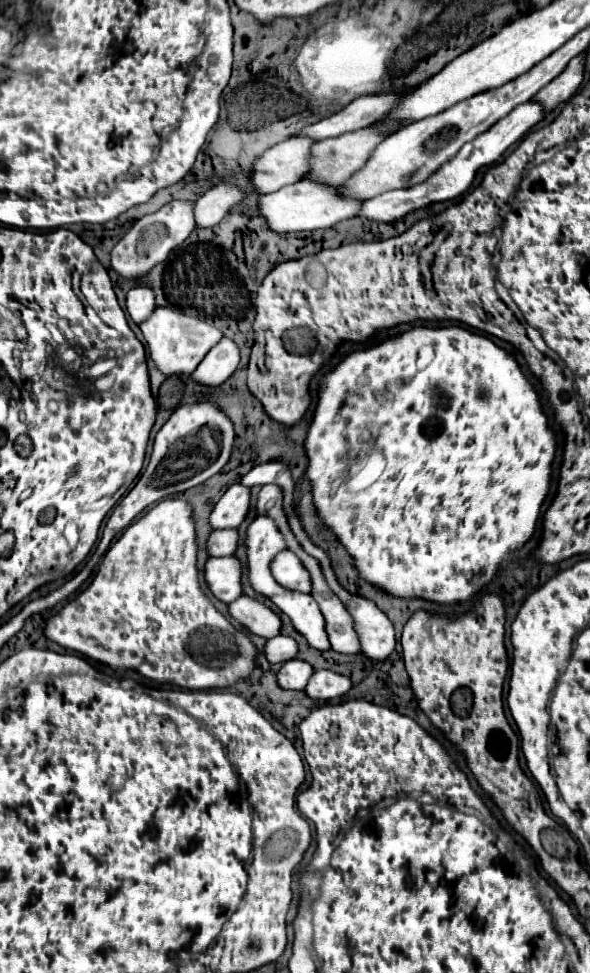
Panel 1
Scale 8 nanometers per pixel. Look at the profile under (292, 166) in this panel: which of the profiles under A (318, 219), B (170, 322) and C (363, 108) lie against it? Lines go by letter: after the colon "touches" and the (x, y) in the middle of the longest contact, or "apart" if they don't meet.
A: touches (284, 186)
B: apart
C: touches (307, 137)

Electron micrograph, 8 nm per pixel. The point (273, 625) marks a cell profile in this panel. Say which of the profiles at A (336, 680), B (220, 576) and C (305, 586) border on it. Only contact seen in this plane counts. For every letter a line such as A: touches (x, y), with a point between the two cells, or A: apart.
A: apart
B: touches (235, 599)
C: apart

